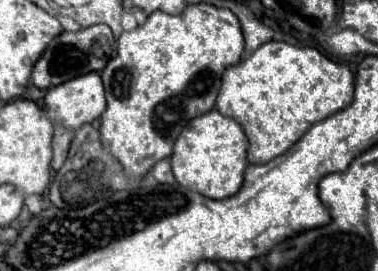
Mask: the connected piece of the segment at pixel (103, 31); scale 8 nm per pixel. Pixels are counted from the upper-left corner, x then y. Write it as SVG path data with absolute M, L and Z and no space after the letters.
M96 24L78 32L62 32L48 44L46 52L36 62L32 72L32 82L36 88L46 90L88 72L102 72L102 68L114 54L116 54L116 40L110 28L106 28L104 24Z

